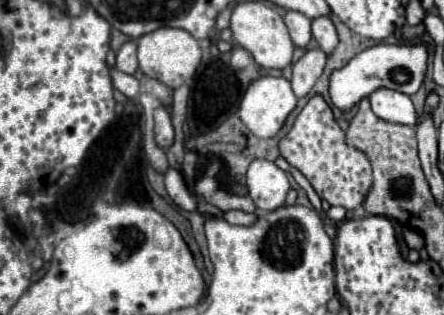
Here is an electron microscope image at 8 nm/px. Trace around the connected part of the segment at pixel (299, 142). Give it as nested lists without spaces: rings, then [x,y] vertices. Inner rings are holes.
[[[315,94],[303,106],[293,128],[279,140],[279,154],[309,180],[321,200],[327,200],[331,206],[343,206],[361,214],[361,204],[373,182],[371,162],[367,154],[347,146],[345,130],[339,128],[331,106],[321,94]]]

